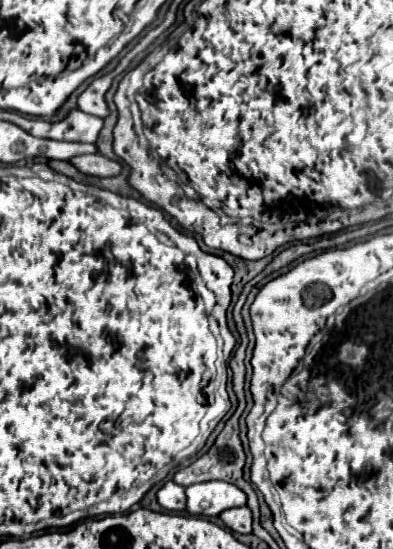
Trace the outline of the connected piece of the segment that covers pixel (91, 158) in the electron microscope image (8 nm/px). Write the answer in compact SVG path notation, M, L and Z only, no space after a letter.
M100 152L96 154L84 154L84 156L76 156L70 160L80 172L90 174L90 176L98 176L98 178L106 178L106 176L116 176L120 172L120 162L102 156Z

